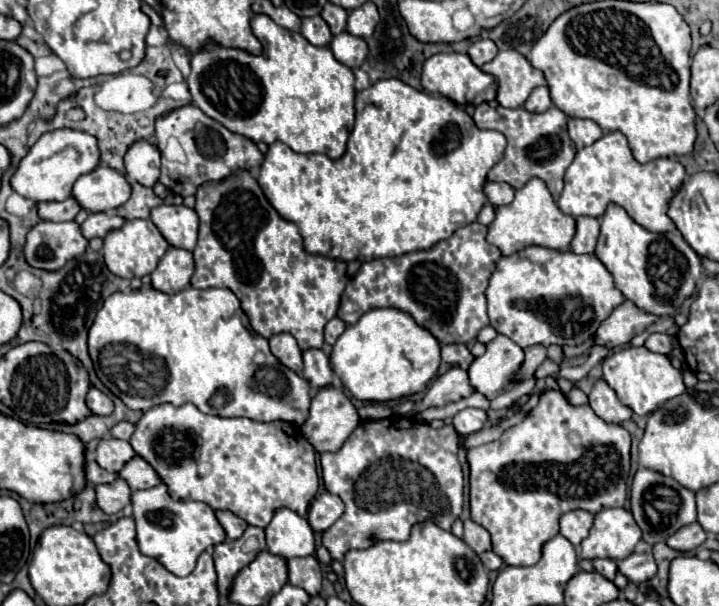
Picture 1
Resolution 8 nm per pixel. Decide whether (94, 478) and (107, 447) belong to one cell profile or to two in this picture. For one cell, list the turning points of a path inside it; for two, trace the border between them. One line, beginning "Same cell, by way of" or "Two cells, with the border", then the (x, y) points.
Two cells, with the border (94, 454), (96, 462), (98, 463), (98, 466), (100, 466), (100, 468), (104, 468), (104, 470), (108, 470), (108, 472), (117, 473)

